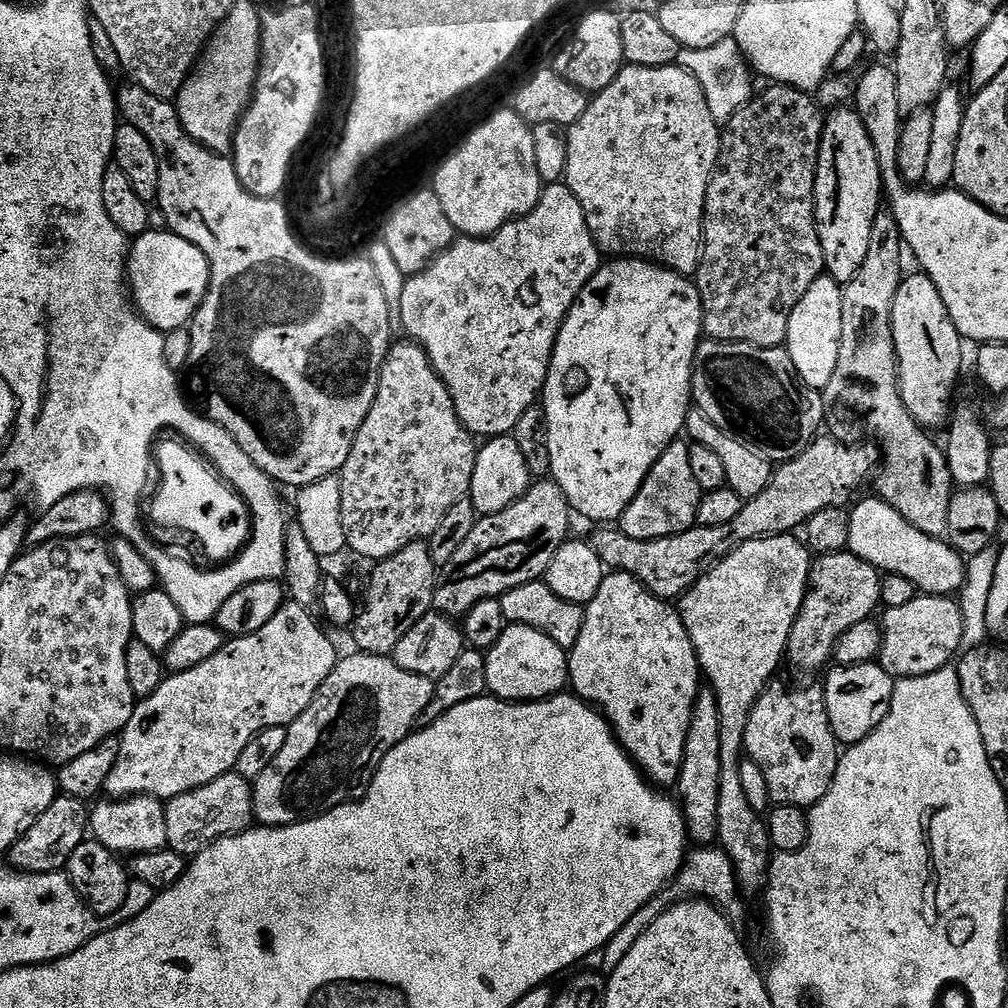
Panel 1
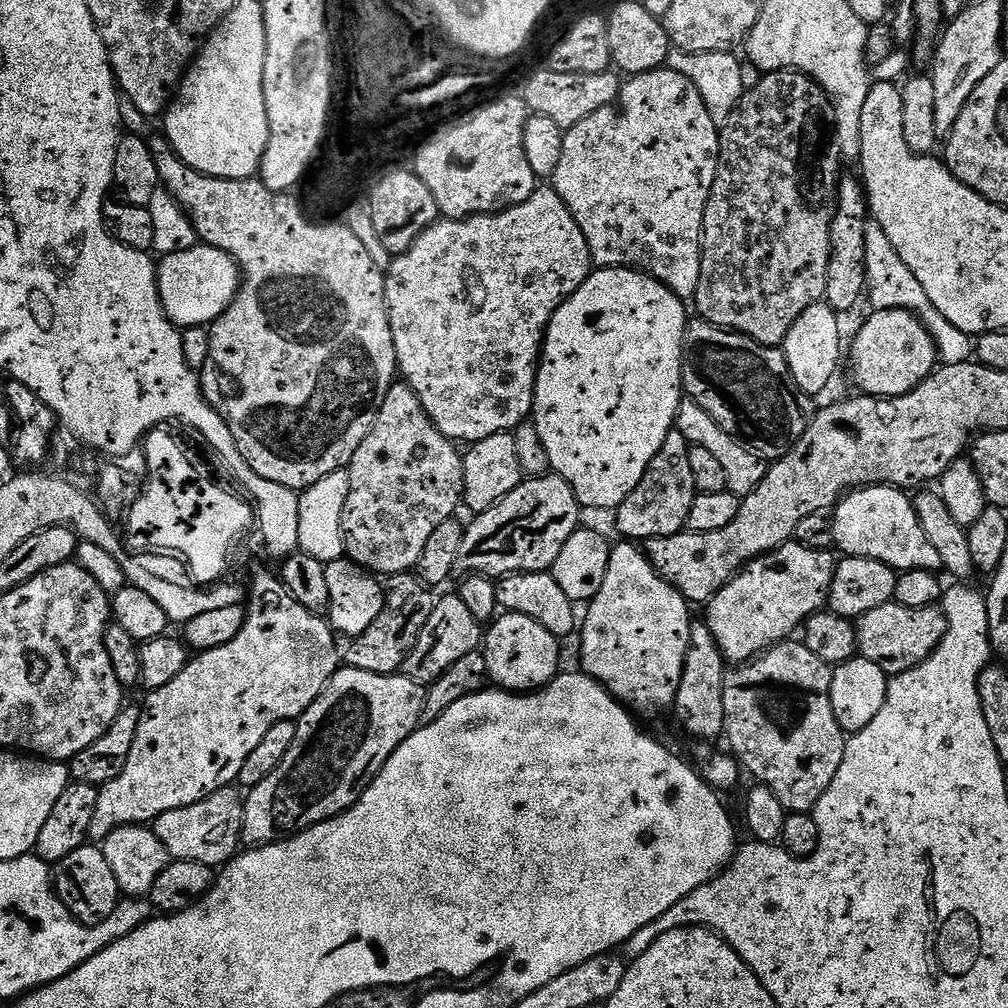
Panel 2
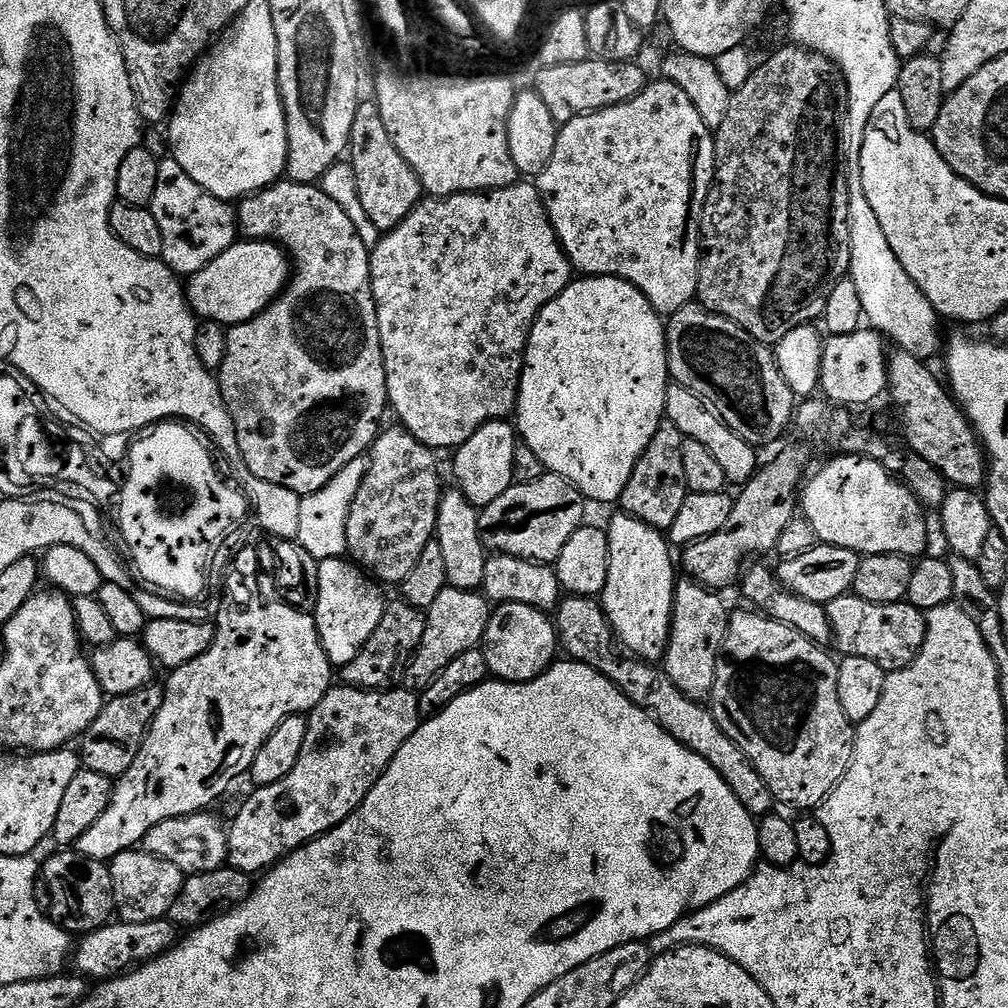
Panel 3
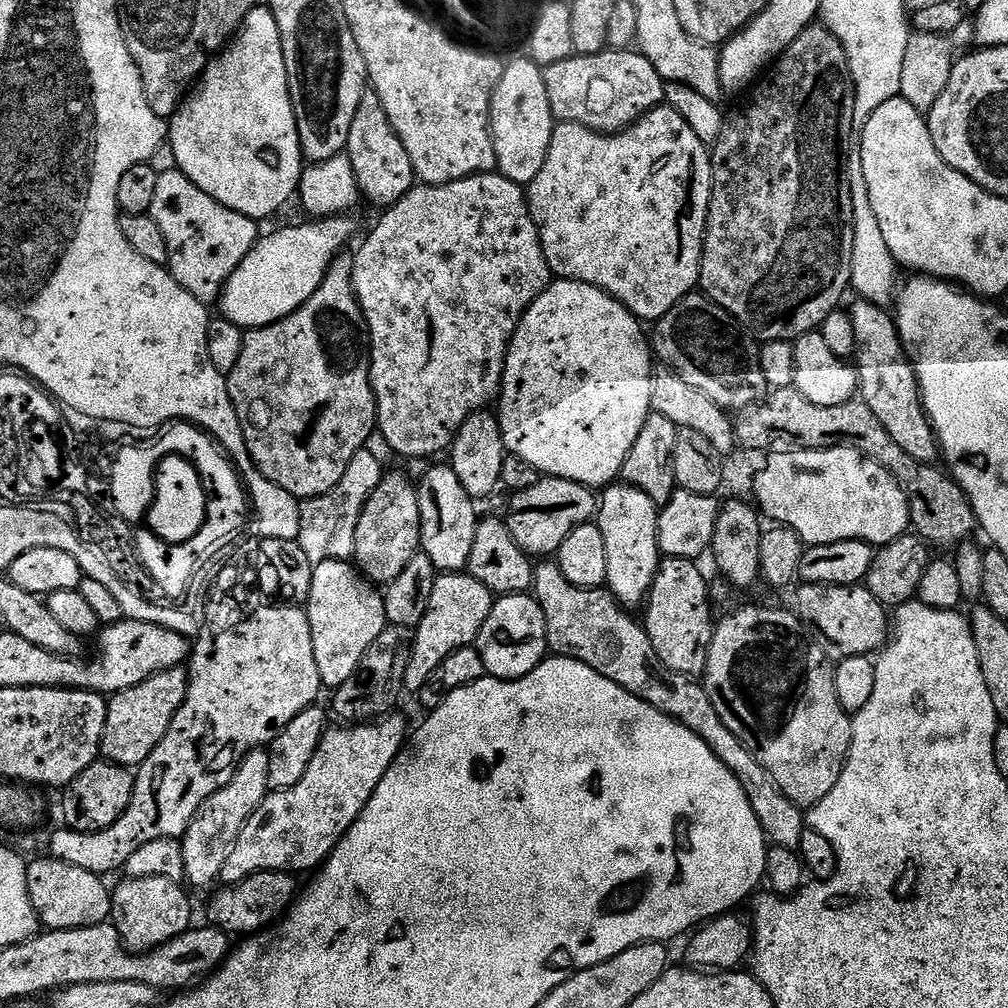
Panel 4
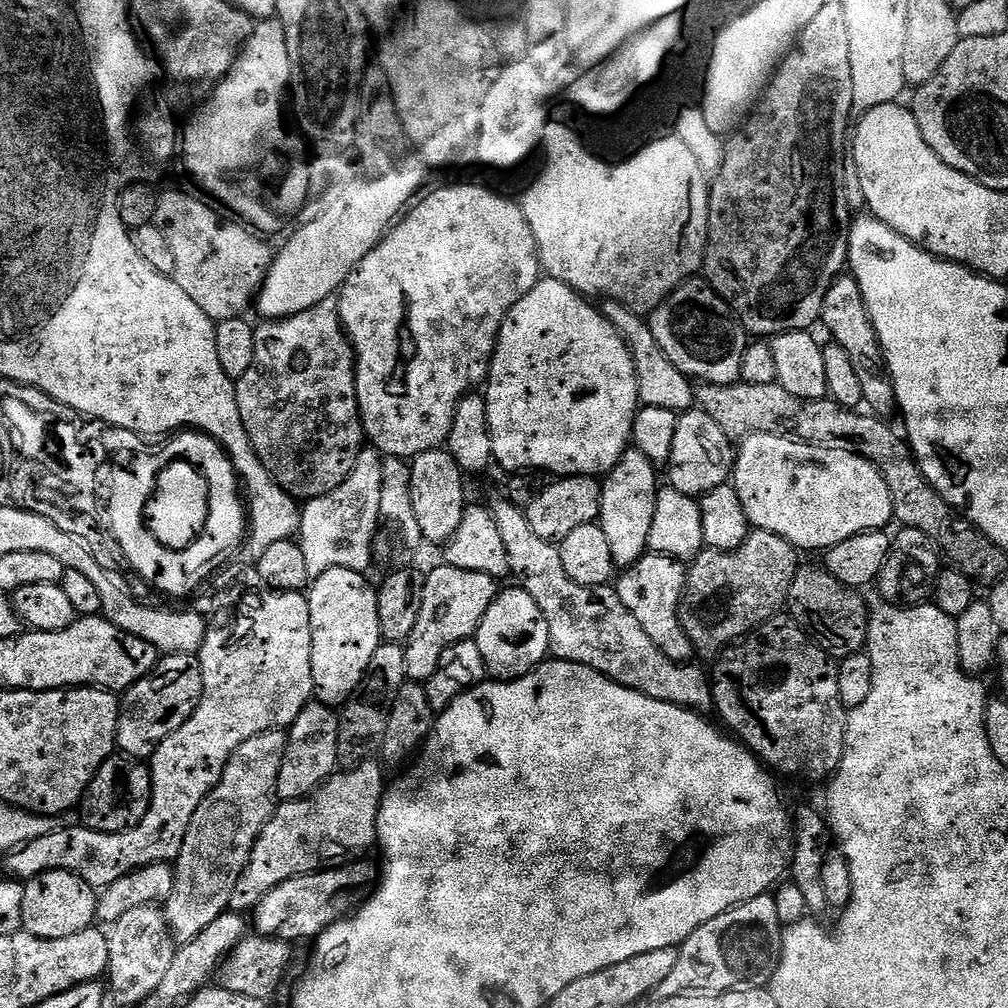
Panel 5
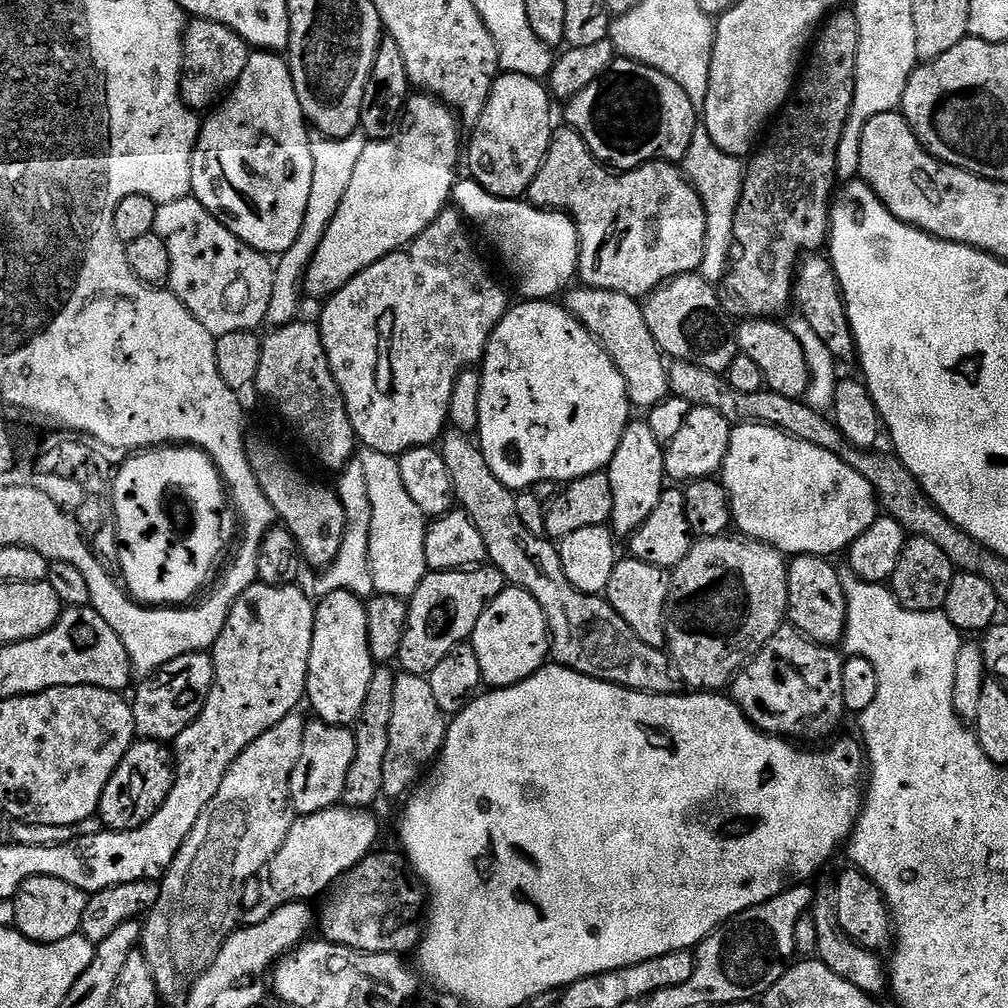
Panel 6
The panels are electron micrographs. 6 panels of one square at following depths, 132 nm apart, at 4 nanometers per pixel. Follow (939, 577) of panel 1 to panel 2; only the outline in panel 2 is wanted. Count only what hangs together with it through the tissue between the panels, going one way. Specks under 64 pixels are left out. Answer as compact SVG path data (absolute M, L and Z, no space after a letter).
M874 484L866 488L855 489L843 497L837 503L834 511L830 516L834 538L836 539L835 547L841 548L844 556L861 556L877 560L883 564L889 564L891 568L900 572L906 570L930 570L936 572L940 568L940 559L938 550L927 540L922 526L918 522L916 505L910 499L907 491L891 487L886 484Z

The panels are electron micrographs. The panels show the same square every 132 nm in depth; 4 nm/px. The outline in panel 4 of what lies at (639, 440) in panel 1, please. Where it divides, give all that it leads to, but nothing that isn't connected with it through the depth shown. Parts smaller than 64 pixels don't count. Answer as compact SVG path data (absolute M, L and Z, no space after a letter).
M553 279L548 288L524 312L514 338L508 347L508 357L504 363L504 382L500 386L498 405L498 419L505 449L511 455L522 458L522 462L530 462L534 470L544 476L557 476L570 482L578 482L593 490L603 490L615 483L624 471L624 463L634 446L638 442L638 434L642 434L642 426L646 418L652 415L652 382L654 379L654 352L650 347L650 340L644 337L645 325L622 302L615 300L600 288L583 284L577 280Z

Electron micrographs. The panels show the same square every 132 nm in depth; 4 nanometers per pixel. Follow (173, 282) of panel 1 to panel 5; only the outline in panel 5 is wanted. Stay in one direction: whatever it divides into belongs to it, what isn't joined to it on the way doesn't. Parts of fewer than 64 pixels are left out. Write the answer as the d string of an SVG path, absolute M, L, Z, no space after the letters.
M409 154L397 168L384 172L381 176L372 176L369 180L353 179L332 200L331 204L324 205L322 214L314 218L309 224L301 223L300 229L281 246L273 255L272 264L268 274L259 288L259 293L254 300L254 308L264 315L265 321L287 320L289 316L297 316L323 300L331 300L340 291L346 278L378 246L378 242L386 235L388 229L400 219L402 213L417 199L418 193L425 187L424 172L426 165L419 156Z

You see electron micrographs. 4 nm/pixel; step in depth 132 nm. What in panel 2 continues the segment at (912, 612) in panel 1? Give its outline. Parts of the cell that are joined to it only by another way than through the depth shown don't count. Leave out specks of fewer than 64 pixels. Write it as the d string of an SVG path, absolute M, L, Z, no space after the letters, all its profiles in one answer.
M895 602L886 606L878 606L878 610L870 610L870 614L862 614L855 621L858 634L858 652L863 659L874 662L891 678L906 670L914 670L942 642L948 629L943 607L910 610L910 606L902 606Z

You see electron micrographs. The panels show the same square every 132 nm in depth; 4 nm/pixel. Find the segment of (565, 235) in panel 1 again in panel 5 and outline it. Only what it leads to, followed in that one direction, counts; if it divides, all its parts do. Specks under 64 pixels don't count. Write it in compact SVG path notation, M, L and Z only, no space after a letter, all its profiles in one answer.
M448 184L445 188L427 192L425 191L388 229L378 246L374 246L374 250L370 250L370 254L366 254L366 258L358 262L358 266L346 278L338 293L340 321L348 340L352 343L352 350L356 353L356 389L364 434L371 447L388 458L411 458L441 447L447 441L460 400L473 390L479 389L476 387L479 384L481 387L488 379L488 371L492 368L492 355L496 352L496 340L500 336L505 318L542 279L540 255L536 253L530 222L526 222L526 214L522 214L515 199L507 200L506 197L499 196L480 184Z

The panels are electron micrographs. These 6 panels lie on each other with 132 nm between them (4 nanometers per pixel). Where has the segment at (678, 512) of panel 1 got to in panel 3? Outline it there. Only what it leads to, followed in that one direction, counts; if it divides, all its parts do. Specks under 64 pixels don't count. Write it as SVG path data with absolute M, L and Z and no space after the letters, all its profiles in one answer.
M664 422L660 429L650 438L650 446L638 458L634 466L634 474L630 474L630 482L626 482L626 490L622 490L618 504L623 515L633 516L646 522L651 528L666 530L674 526L674 518L678 518L678 510L682 510L682 502L690 494L686 486L686 469L682 463L682 446L684 435L678 426Z

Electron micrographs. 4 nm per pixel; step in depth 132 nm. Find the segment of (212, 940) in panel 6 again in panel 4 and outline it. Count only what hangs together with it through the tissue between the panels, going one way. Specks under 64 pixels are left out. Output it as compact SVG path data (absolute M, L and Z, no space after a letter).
M257 750L246 754L244 761L237 766L234 778L222 790L210 794L206 802L194 814L190 826L183 834L184 875L187 883L196 888L208 888L217 883L222 874L222 866L226 866L226 858L230 858L230 850L234 850L234 842L238 842L238 834L242 834L242 826L262 806L270 791L270 758L267 751Z

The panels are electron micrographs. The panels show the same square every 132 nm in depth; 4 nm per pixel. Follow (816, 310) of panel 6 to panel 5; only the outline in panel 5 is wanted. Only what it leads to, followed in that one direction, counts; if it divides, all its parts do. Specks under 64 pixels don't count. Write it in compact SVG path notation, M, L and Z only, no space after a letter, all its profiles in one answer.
M841 274L832 283L824 303L822 328L832 335L829 336L831 343L842 346L842 350L850 354L850 362L854 362L854 370L858 373L858 382L862 382L864 404L872 407L869 409L881 418L888 418L891 412L895 413L898 407L892 377L888 375L882 363L880 340L876 337L876 331L872 329L872 319L862 296L862 290L851 274Z

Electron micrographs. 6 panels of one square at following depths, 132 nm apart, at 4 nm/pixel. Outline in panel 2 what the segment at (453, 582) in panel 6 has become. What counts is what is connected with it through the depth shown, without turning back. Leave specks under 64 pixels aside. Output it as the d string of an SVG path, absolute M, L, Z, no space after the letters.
M458 594L441 595L426 626L422 626L422 634L414 650L410 650L410 654L404 659L403 675L425 686L433 684L435 680L442 678L442 674L446 674L446 670L450 670L450 666L454 666L454 662L461 660L465 654L477 651L481 644L482 621L470 614L466 602L462 602Z

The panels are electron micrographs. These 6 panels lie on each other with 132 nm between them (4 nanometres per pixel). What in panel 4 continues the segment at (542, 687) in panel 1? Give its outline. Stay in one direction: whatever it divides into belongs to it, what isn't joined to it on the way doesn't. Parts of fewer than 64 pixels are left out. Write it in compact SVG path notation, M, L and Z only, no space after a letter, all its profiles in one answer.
M535 595L499 597L493 603L490 618L486 618L474 646L482 654L485 673L496 680L520 680L533 672L550 652L546 618Z

